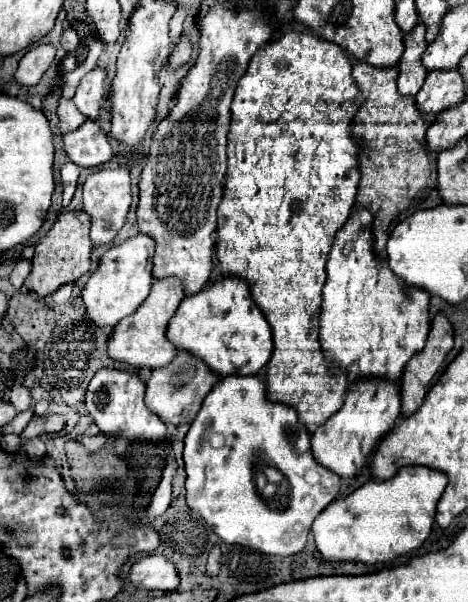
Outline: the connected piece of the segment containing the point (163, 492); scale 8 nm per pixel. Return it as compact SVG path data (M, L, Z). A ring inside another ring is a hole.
M171 460L166 463L162 471L162 477L156 488L156 492L152 494L150 498L150 504L148 504L148 518L156 518L158 514L164 514L170 506L170 500L172 500L172 480L176 473L177 463L175 460Z

